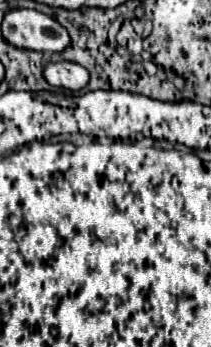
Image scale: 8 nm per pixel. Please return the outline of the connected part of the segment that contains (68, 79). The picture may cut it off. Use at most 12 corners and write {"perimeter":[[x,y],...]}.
{"perimeter":[[69,61],[47,65],[43,75],[53,87],[81,91],[87,69]]}

